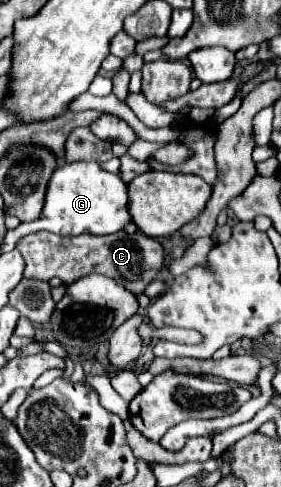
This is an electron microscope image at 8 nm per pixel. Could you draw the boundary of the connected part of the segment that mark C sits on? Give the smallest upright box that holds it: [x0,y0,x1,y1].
[16,232,166,294]

